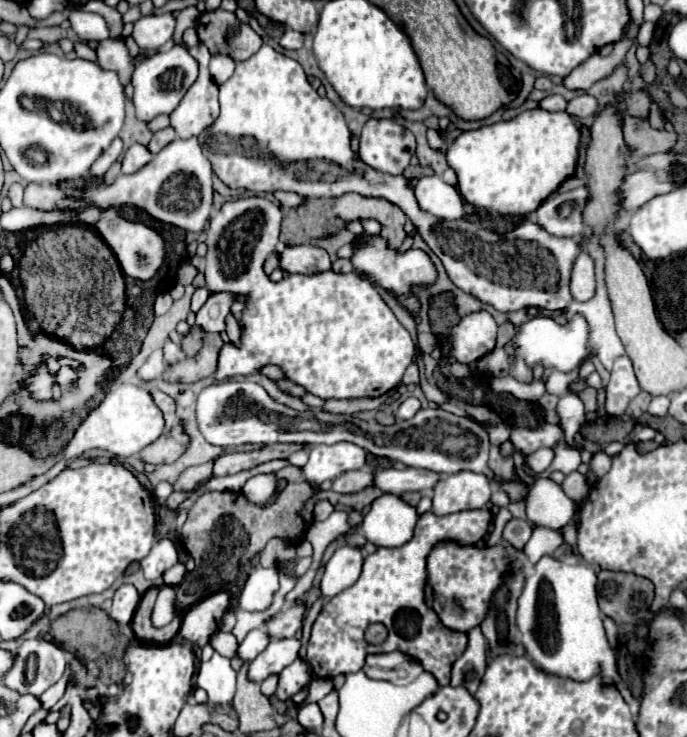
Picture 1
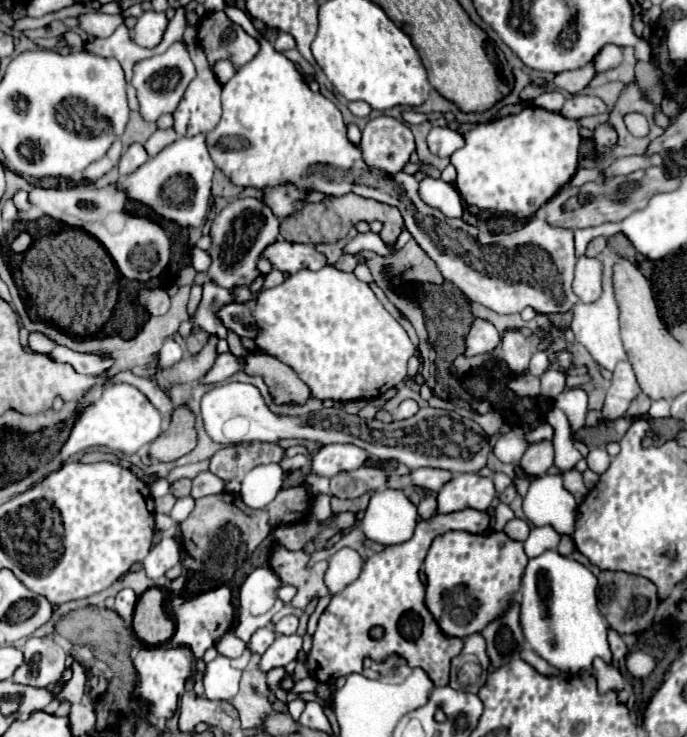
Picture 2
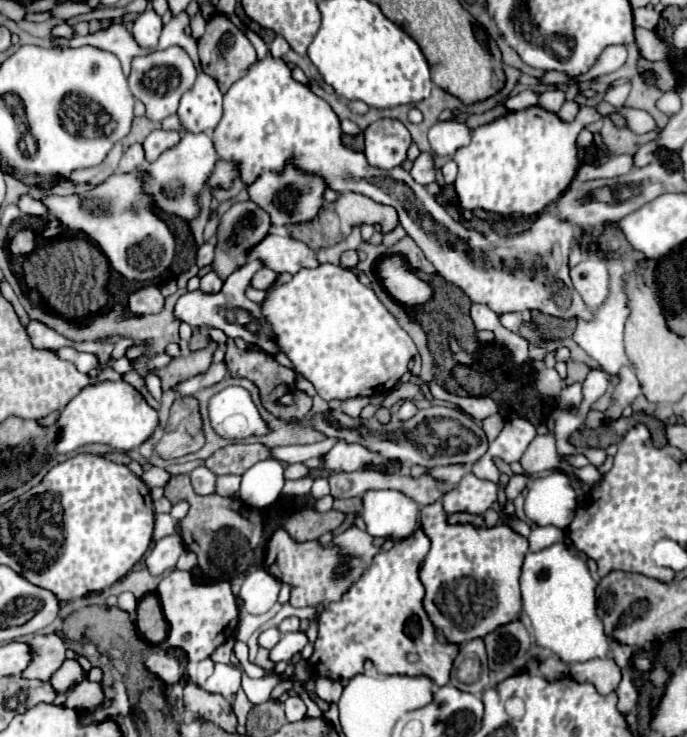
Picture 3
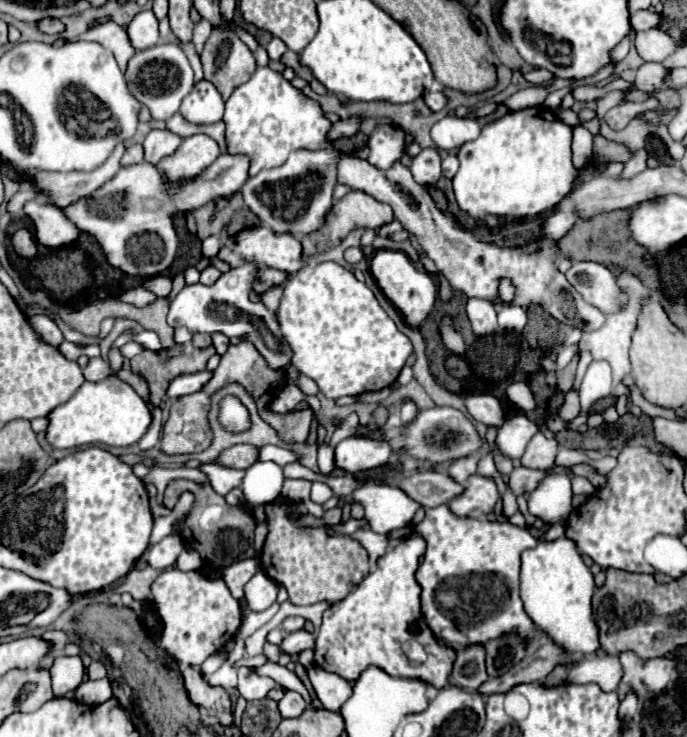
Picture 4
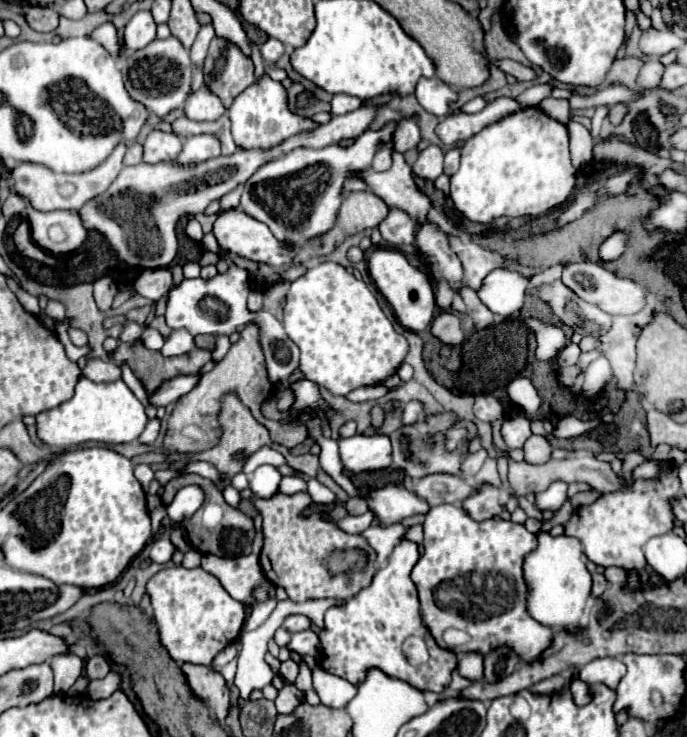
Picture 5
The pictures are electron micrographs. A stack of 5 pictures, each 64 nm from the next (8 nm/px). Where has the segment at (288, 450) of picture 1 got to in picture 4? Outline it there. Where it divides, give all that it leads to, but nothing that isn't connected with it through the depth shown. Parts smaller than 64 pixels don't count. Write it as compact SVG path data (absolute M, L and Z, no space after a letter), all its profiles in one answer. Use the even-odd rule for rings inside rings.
M236 444L236 446L230 446L224 452L220 452L220 456L212 462L218 466L224 466L224 468L248 470L258 460L258 454L260 454L260 448L256 448L252 444Z

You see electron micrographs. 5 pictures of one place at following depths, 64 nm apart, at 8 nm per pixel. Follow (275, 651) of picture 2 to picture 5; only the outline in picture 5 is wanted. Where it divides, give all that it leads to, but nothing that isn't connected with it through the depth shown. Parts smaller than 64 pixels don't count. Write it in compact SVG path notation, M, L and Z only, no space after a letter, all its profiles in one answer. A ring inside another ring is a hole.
M304 630L304 632L296 632L292 634L290 642L286 644L288 650L296 652L296 654L310 654L310 656L318 656L320 654L320 640L318 634L312 630Z

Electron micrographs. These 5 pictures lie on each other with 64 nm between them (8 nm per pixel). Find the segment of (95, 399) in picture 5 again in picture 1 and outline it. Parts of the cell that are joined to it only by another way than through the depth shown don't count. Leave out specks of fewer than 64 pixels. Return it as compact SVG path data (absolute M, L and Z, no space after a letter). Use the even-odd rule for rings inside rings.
M116 384L112 386L100 406L96 406L88 418L80 424L74 438L64 448L64 460L76 458L88 450L106 450L114 456L132 456L142 448L152 444L164 432L164 416L160 408L154 404L150 392L136 384Z

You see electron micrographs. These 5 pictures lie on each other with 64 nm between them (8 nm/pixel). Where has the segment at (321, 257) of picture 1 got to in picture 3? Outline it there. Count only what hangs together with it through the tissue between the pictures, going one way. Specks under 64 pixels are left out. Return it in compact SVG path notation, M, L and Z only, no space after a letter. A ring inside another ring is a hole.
M268 234L256 248L252 248L250 258L262 260L268 268L282 274L296 274L300 268L318 268L320 262L316 252L304 242L290 238L288 234Z

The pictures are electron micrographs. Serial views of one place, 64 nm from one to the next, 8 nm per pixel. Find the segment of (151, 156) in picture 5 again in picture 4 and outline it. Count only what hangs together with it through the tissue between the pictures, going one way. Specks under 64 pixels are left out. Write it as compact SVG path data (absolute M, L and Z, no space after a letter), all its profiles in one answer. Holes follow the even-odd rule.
M152 130L144 140L144 160L150 164L158 164L164 156L176 152L180 144L182 138L178 134L172 134L168 130Z

